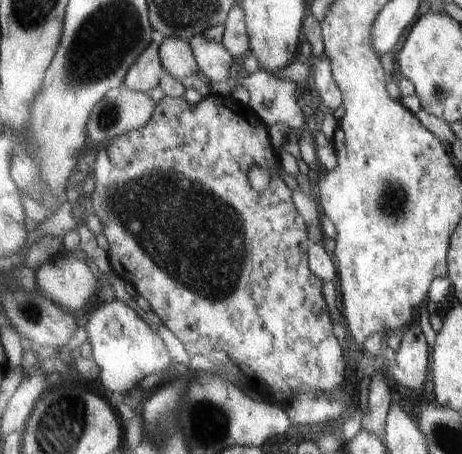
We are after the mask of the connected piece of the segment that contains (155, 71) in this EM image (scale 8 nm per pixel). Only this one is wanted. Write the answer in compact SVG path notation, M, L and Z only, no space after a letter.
M152 43L129 70L125 85L140 92L150 92L160 85L165 72L160 46Z

